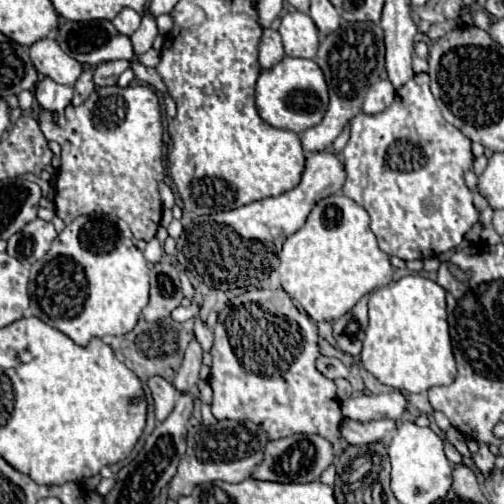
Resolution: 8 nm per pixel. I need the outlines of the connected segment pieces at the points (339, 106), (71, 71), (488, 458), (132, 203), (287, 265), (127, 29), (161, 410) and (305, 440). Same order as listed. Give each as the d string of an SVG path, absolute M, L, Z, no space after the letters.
M348 21L342 23L336 31L328 33L320 41L320 49L316 55L316 63L324 71L328 91L330 91L330 107L322 119L320 125L310 127L302 133L302 147L304 151L324 151L330 149L332 141L340 135L344 125L350 123L350 119L360 113L362 99L366 97L368 87L384 77L384 35L382 29L376 23L366 21Z
M48 37L38 41L38 43L34 43L28 49L28 53L30 53L30 59L32 59L34 67L42 75L54 79L56 83L68 85L68 87L74 87L74 83L78 81L78 77L84 71L84 67L76 59L66 55L58 47L58 43L54 39L48 39Z
M480 443L480 451L478 451L472 459L474 459L474 465L480 469L482 475L490 475L490 473L492 473L492 469L494 469L494 459L496 459L496 457L488 451L488 445Z
M146 85L100 87L80 107L66 107L58 127L50 127L50 113L40 111L40 127L48 141L58 141L62 147L62 165L56 179L56 215L70 225L80 215L110 213L128 223L136 239L150 241L162 219L162 201L158 183L164 181L162 165L162 113L156 93Z
M336 193L318 201L306 225L286 239L280 251L280 279L282 289L316 323L336 321L362 295L386 287L392 281L392 265L370 231L368 213L346 195Z
M122 9L118 15L116 15L116 19L112 21L114 23L114 27L118 29L118 33L122 33L122 35L126 35L126 37L130 37L138 27L140 27L140 21L142 21L142 17L134 11L134 9Z
M154 377L148 381L148 387L152 391L152 397L154 397L154 405L156 405L156 419L158 421L164 421L174 405L176 405L176 399L178 399L178 391L172 383L168 383L166 379L162 377Z
M290 435L284 439L270 441L266 445L266 459L254 469L252 477L262 481L278 483L310 483L318 481L320 475L336 461L332 443L320 435Z

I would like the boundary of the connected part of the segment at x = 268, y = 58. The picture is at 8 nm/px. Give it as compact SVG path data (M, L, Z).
M264 29L262 41L260 41L260 65L264 69L270 69L282 59L284 59L284 47L282 47L280 33L274 29Z

